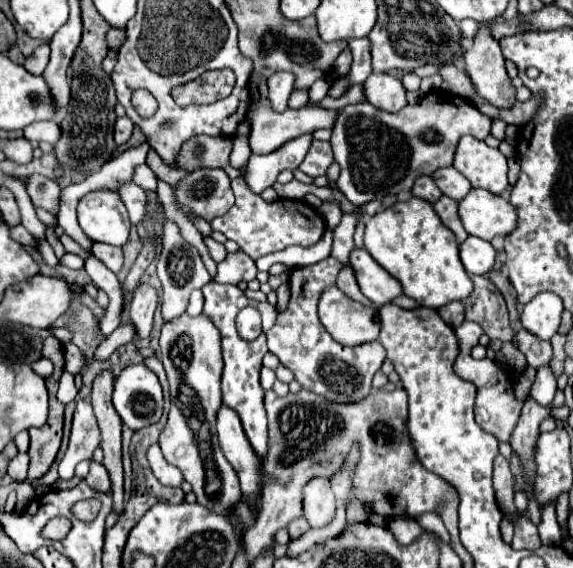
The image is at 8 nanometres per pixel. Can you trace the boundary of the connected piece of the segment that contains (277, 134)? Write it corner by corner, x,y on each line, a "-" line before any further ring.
259,75
259,78
260,106
253,105
249,110
249,117
253,119
251,133
249,133
249,143
251,143
253,153
265,155
265,153
271,153
271,151
279,149
287,141
301,137
301,135
313,133
317,129
333,129
333,125
337,121
337,115
339,115
339,111
333,111
333,109
323,109
323,107
313,107
313,105
305,105
301,109
285,109
283,113
275,113
273,109
269,109
267,78
262,75

